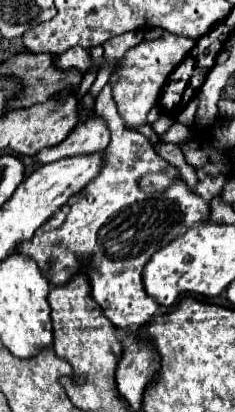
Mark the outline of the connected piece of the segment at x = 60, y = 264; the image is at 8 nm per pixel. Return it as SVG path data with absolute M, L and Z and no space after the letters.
M114 74L94 104L94 112L106 120L112 134L102 156L100 174L80 192L70 196L68 202L36 230L34 238L22 242L16 252L36 260L38 268L54 286L66 284L68 278L84 270L90 278L92 298L96 304L100 304L104 316L116 328L136 336L138 330L146 326L160 310L160 306L146 296L140 284L140 272L144 270L148 256L152 256L156 248L162 248L198 224L210 214L210 208L204 204L204 200L200 200L200 196L192 194L184 182L176 182L172 188L156 196L148 196L136 188L136 180L140 176L160 172L160 168L166 168L168 162L154 152L154 146L146 136L126 130L124 120L112 100L112 84L116 80L118 76Z

